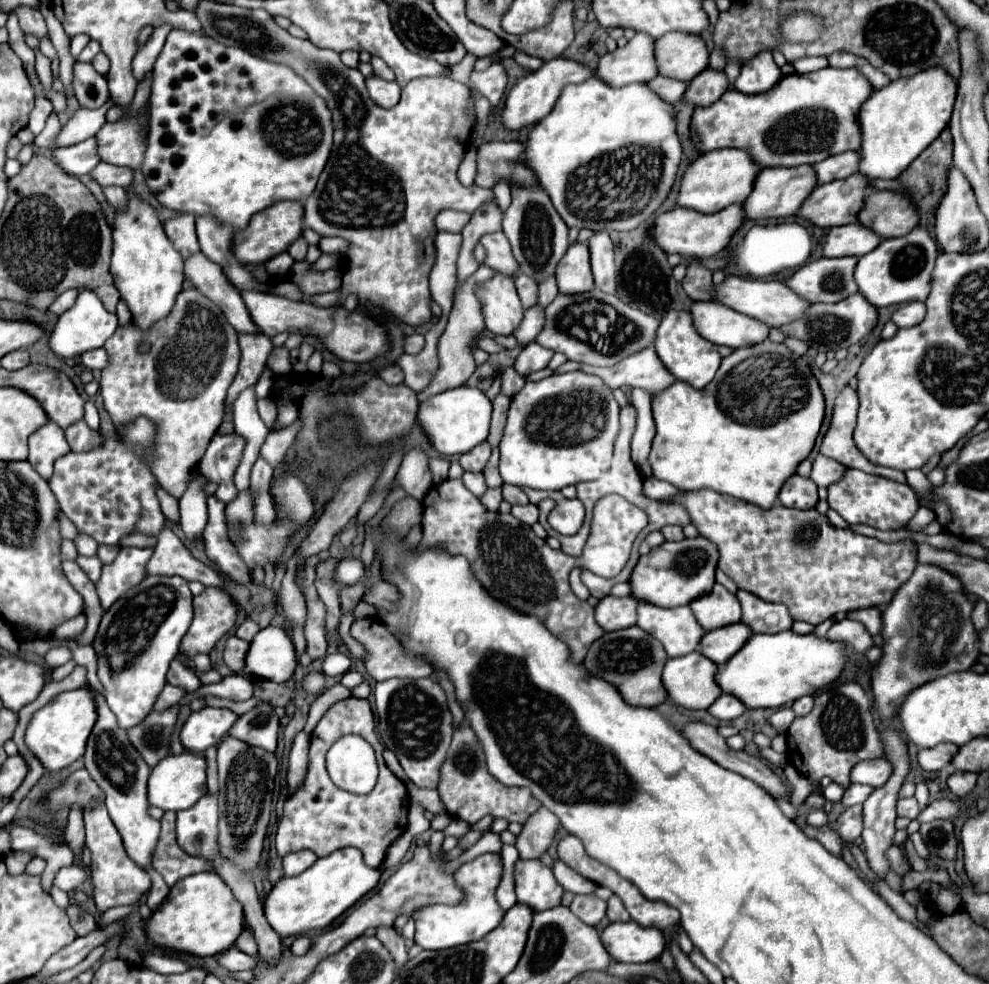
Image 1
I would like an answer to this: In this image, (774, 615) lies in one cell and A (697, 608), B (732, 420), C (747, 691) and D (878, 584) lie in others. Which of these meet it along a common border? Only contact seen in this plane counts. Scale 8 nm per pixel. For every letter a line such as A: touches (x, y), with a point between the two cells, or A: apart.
A: touches (740, 606)
B: apart
C: touches (771, 633)
D: touches (769, 602)

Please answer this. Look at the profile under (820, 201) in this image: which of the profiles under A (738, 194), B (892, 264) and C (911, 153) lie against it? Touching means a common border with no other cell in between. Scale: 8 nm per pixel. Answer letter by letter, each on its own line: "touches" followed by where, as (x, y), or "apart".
A: apart
B: apart
C: touches (864, 173)

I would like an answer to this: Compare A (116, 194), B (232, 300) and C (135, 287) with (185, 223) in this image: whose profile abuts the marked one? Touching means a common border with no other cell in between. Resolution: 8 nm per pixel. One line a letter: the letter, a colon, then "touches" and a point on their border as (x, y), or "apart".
A: apart
B: touches (193, 253)
C: touches (170, 241)

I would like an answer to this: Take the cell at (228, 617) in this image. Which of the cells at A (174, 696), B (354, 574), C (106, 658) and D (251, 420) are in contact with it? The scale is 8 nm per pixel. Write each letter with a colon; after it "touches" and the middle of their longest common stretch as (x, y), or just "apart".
A: apart
B: apart
C: touches (189, 624)
D: apart

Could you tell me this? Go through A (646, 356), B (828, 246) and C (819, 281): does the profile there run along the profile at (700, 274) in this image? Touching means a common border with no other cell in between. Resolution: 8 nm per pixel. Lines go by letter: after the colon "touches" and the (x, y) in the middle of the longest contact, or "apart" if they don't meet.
A: apart
B: apart
C: apart

